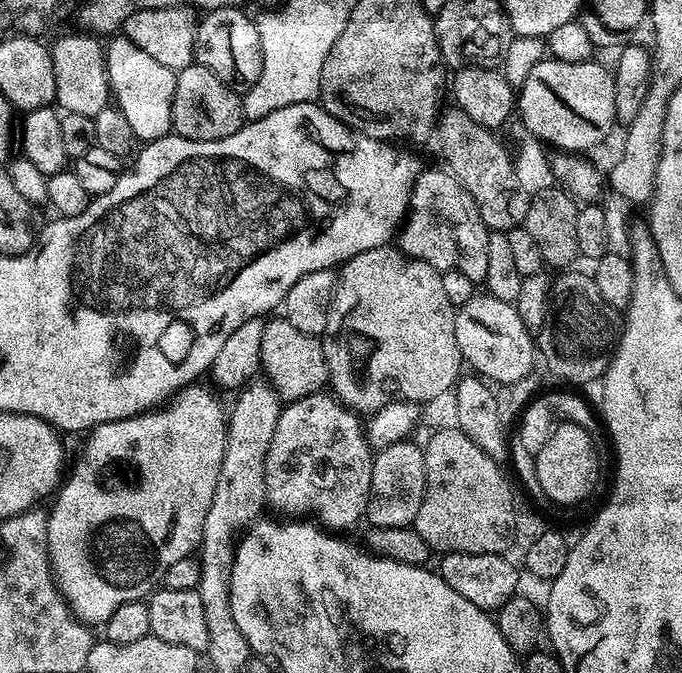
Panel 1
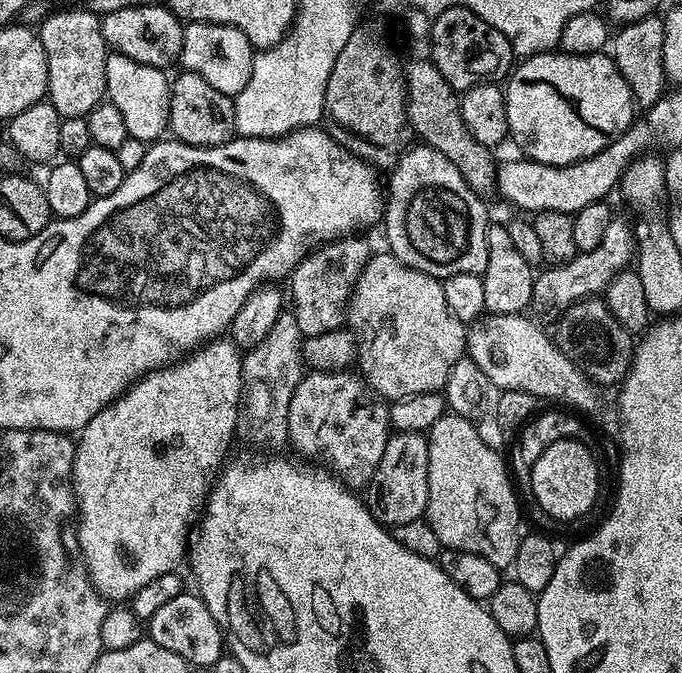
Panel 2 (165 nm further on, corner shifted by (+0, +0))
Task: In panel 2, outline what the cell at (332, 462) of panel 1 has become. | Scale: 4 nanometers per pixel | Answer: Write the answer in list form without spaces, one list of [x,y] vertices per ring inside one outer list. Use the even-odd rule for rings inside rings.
[[[309,371],[298,382],[294,398],[290,398],[291,447],[296,447],[301,457],[327,466],[353,490],[371,484],[389,435],[389,405],[355,371]]]

